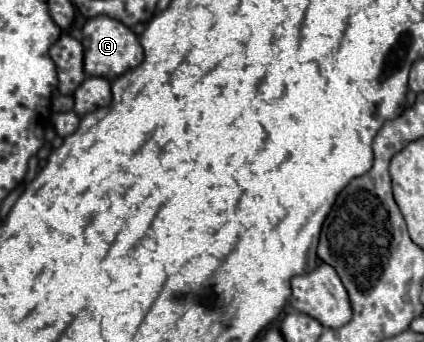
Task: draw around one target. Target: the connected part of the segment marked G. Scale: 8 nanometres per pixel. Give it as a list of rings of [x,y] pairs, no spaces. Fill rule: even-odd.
[[[96,16],[90,18],[82,28],[82,44],[84,44],[84,72],[88,76],[100,76],[106,80],[116,80],[120,74],[136,68],[144,60],[142,46],[136,38],[136,34],[124,26],[122,22],[110,18],[110,16]]]

